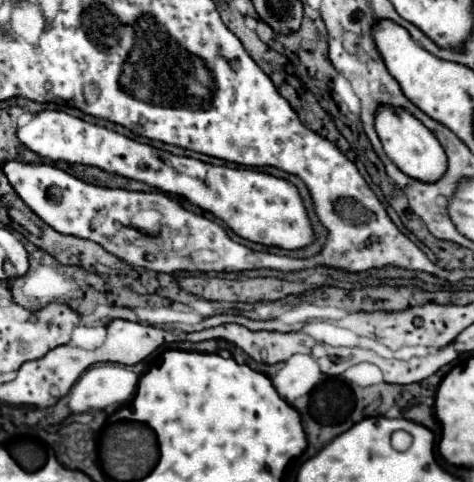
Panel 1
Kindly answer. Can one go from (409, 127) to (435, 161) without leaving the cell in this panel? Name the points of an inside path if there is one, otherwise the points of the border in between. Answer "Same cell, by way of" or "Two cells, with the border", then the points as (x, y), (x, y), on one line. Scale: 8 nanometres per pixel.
Same cell, by way of (424, 137)

